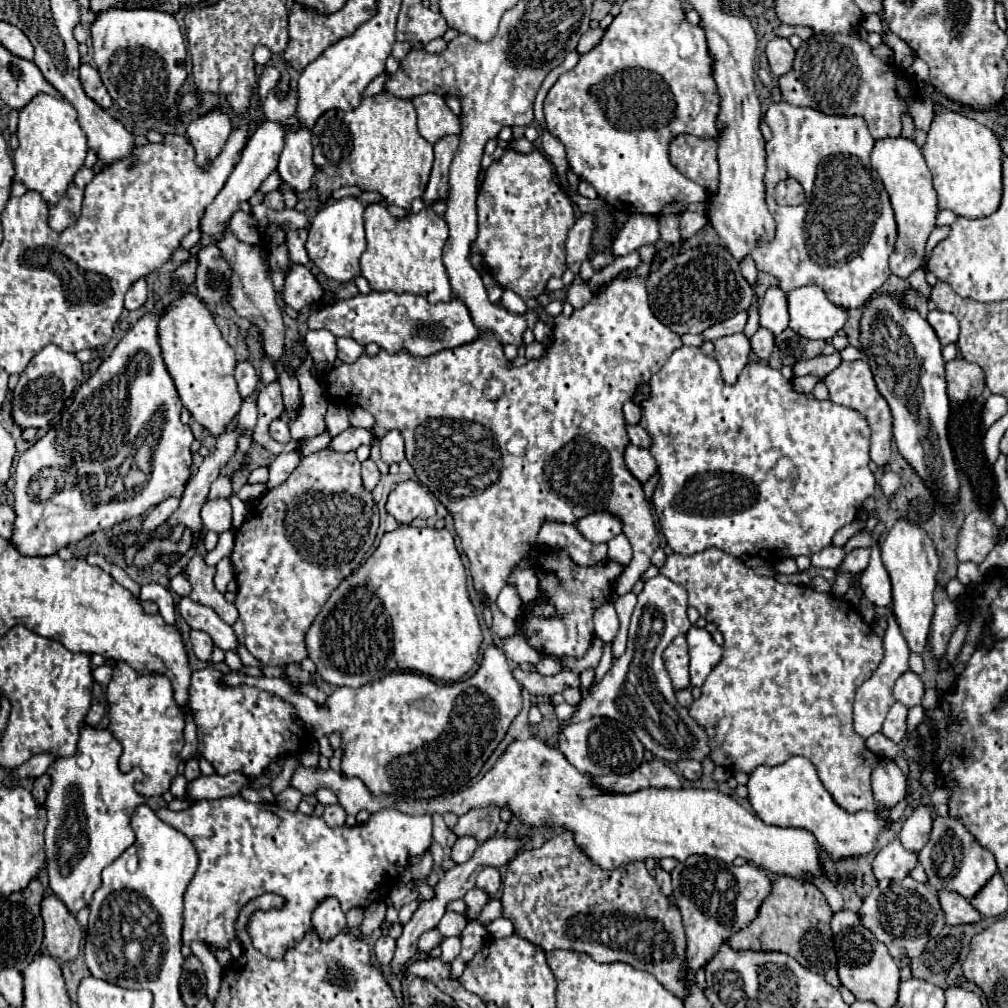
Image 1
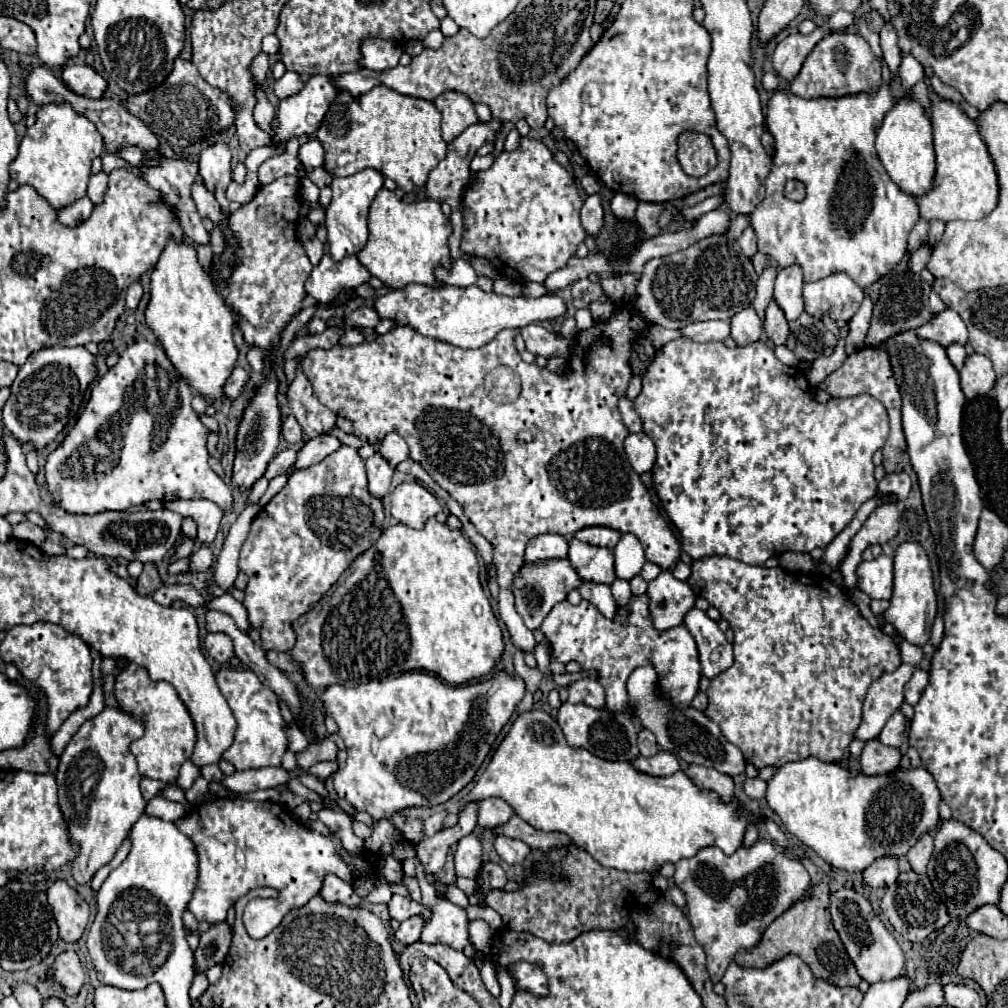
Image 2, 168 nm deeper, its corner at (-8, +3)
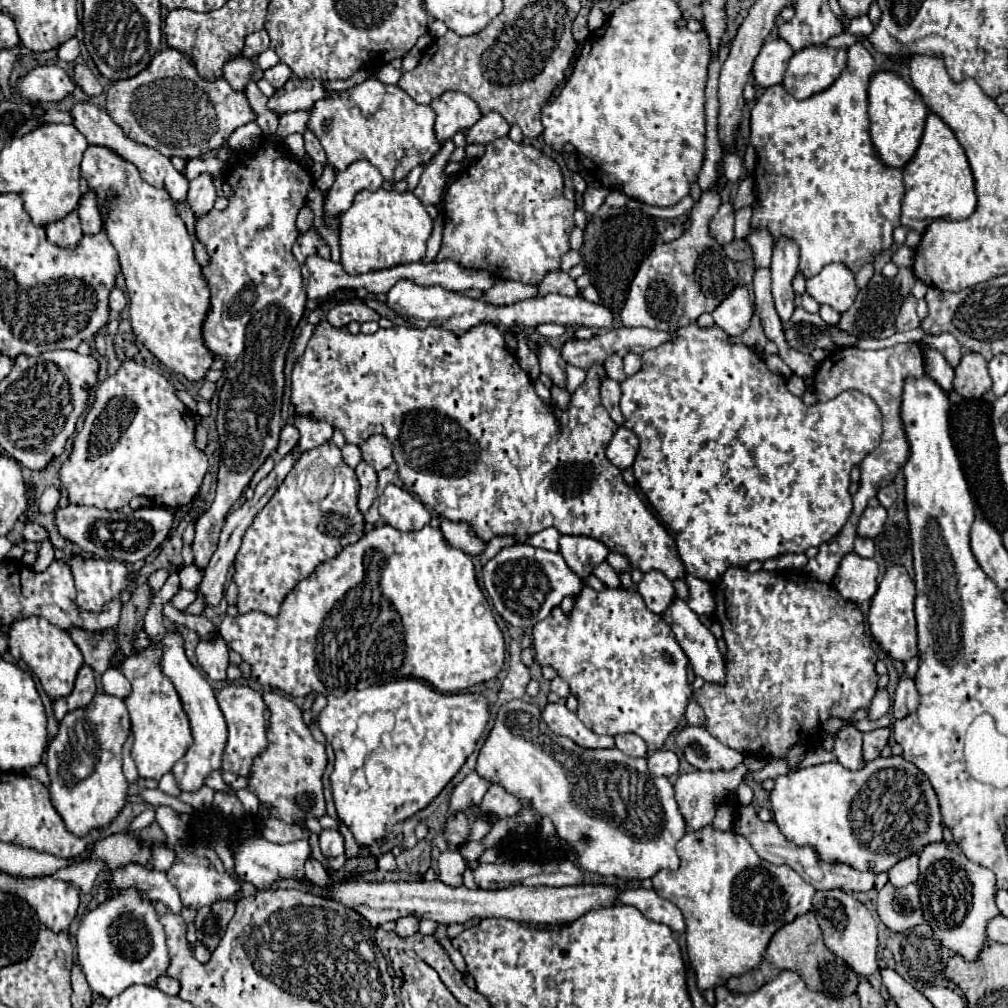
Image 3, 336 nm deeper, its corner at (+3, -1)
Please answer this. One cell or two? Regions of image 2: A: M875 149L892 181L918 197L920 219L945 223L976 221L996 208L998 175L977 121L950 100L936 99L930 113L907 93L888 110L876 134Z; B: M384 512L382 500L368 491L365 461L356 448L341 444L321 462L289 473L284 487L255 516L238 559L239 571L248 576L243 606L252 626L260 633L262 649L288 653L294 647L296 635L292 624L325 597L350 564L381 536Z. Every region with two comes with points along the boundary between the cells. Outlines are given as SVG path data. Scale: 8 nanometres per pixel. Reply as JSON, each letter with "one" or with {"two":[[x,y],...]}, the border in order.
{"A":{"two":[[929,113],[932,127],[935,171],[930,189],[926,190],[918,198]]},"B":"one"}

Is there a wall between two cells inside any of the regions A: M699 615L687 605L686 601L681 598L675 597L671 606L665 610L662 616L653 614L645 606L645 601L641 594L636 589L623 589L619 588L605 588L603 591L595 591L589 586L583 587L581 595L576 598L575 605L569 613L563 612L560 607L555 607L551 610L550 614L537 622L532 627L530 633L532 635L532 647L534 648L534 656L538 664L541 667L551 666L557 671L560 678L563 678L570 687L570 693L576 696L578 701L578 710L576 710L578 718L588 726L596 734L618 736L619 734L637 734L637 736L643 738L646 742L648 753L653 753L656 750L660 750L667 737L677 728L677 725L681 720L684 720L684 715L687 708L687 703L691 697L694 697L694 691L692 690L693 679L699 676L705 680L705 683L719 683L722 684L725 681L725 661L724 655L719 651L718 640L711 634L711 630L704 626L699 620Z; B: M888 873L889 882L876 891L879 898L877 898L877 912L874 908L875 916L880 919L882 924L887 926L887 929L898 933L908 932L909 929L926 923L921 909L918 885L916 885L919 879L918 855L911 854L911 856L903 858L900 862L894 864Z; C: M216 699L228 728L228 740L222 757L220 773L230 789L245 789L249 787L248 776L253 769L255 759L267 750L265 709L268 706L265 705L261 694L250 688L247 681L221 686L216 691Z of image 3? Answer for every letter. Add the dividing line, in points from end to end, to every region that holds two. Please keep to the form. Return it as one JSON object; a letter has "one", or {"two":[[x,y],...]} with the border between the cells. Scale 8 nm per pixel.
{"A":{"two":[[662,616],[662,619],[670,628],[676,642],[685,654],[695,676]]},"B":{"two":[[889,882],[896,887],[902,887],[912,882],[915,883]]},"C":{"two":[[221,769],[233,771],[247,778]]}}

